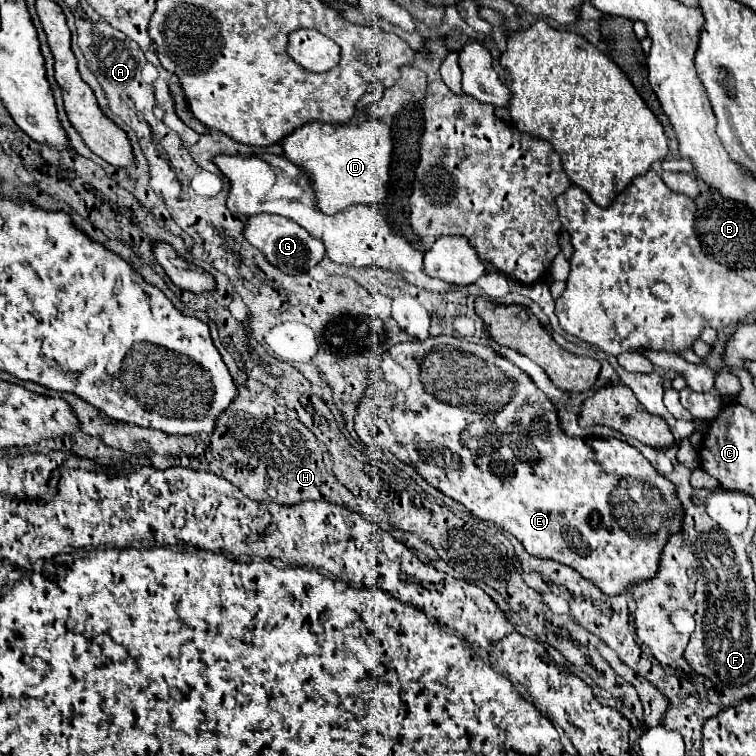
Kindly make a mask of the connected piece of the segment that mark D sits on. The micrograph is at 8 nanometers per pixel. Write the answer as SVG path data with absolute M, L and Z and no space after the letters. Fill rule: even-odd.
M381 120L363 124L309 122L281 140L283 156L311 178L317 210L337 214L353 204L377 204L387 196L391 164L391 130Z

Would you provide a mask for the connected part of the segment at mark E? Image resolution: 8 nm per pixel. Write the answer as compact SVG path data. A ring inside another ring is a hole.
M437 336L437 338L427 338L423 342L413 340L413 342L403 342L393 346L391 350L387 350L381 356L379 368L375 368L371 372L371 384L365 388L367 398L359 400L357 406L357 414L355 414L355 432L357 436L367 442L367 444L377 444L381 448L387 448L389 452L395 454L397 460L401 460L403 464L415 468L415 472L425 478L431 486L435 486L437 490L441 490L445 496L461 502L469 512L473 512L477 518L485 520L485 522L493 522L499 528L503 528L505 532L513 534L525 548L525 552L529 552L531 556L537 558L551 558L557 560L561 564L567 564L571 568L575 568L581 576L593 580L605 594L615 596L621 590L629 588L631 584L639 582L639 580L647 580L657 572L659 566L659 556L661 550L665 546L667 534L675 532L681 528L681 508L677 502L677 494L675 494L675 486L663 478L643 456L637 448L629 446L623 440L617 438L569 438L567 434L563 434L559 420L557 420L557 412L553 408L553 404L547 400L547 396L535 386L533 394L519 394L517 392L517 380L511 380L505 376L505 372L497 366L497 362L489 362L489 360L497 360L497 354L493 352L491 346L483 346L483 344L471 344L463 338L453 338L453 336Z

